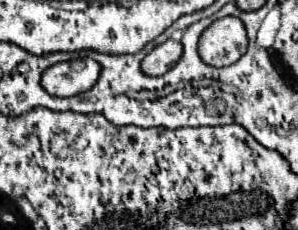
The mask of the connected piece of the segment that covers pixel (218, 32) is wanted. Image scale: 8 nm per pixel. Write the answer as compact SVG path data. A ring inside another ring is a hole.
M223 17L211 23L199 41L199 55L207 65L225 67L247 51L245 25L237 17Z

